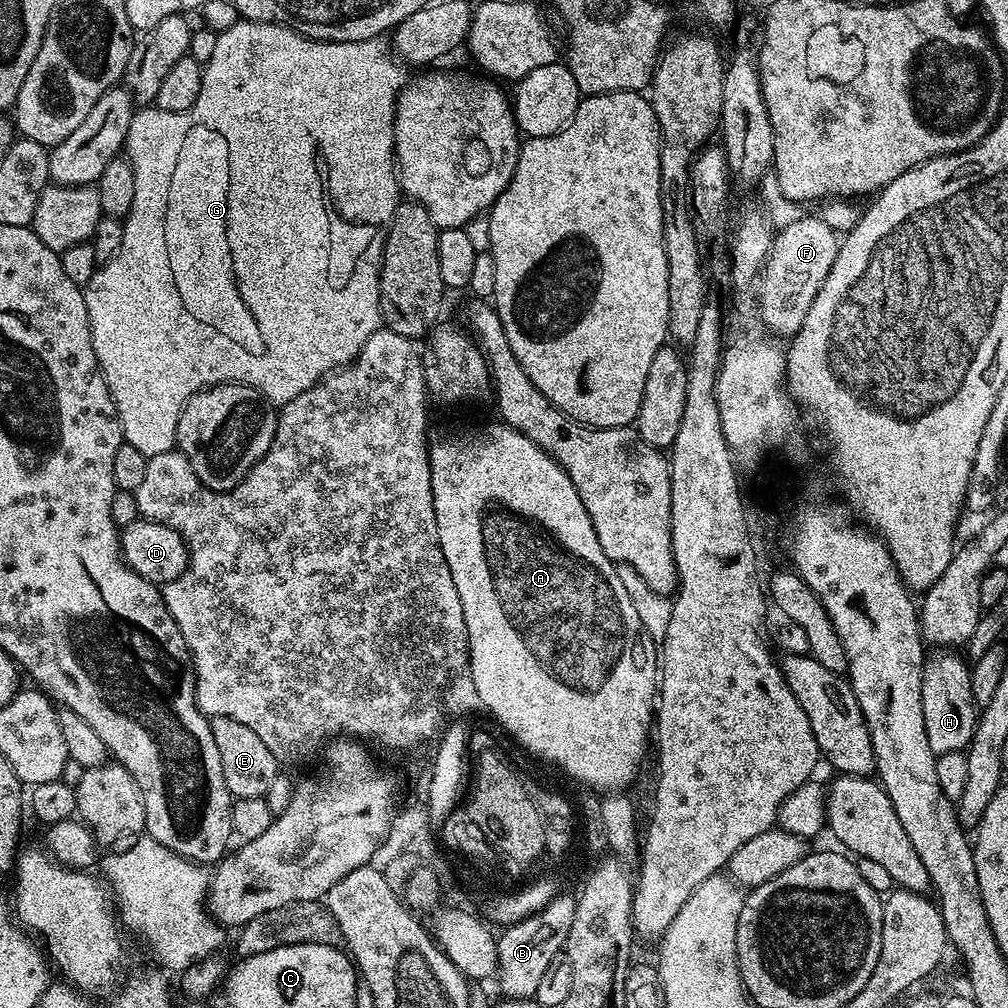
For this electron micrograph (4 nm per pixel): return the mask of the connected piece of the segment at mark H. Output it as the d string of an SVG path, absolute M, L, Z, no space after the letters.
M942 650L935 654L936 656L934 658L932 658L932 656L927 657L924 663L923 680L922 680L922 714L923 714L923 721L925 723L926 738L929 739L930 748L933 753L935 753L936 755L940 755L942 753L952 753L952 752L963 751L967 747L969 741L972 740L973 730L976 726L978 709L973 702L973 695L972 693L970 693L971 671L970 671L969 665L967 664L967 661L962 656L960 658L958 655L956 655L958 653L950 650Z

